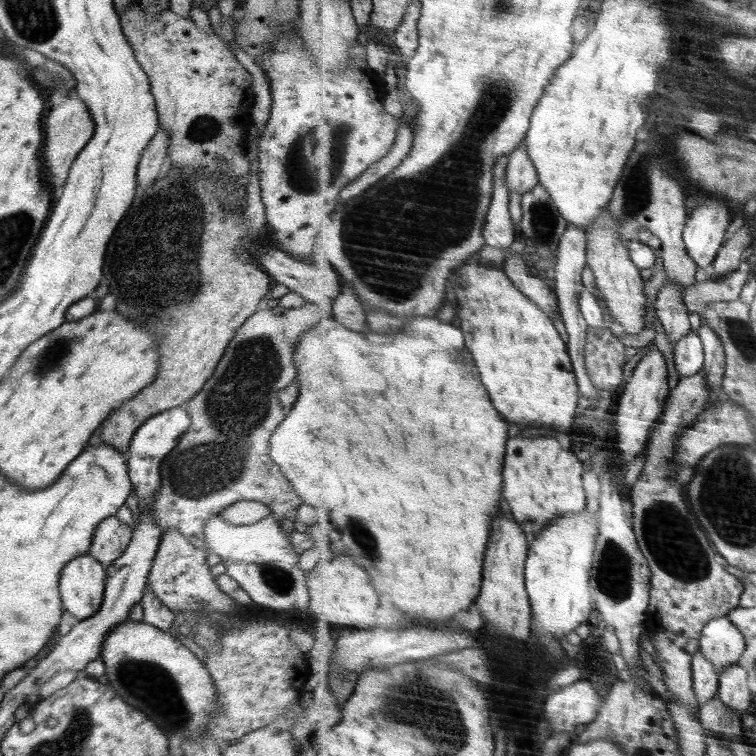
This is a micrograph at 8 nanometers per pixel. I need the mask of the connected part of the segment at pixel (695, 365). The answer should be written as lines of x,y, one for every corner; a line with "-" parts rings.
692,331
682,339
675,349
675,366
680,377
699,375
705,368
707,357
705,344
699,333

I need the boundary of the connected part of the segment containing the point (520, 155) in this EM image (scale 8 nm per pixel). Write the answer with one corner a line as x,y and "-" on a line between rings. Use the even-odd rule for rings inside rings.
527,142
520,145
511,154
511,167
507,172
507,185
511,192
526,194
534,190
540,183
539,170
529,155

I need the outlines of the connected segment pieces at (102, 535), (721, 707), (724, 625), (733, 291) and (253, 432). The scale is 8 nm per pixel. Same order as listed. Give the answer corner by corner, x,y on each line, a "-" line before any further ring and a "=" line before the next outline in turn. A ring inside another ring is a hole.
116,515
100,522
92,537
92,544
87,552
105,568
122,556
130,544
133,530
120,521
=
719,694
710,702
702,704
699,714
705,730
715,732
715,736
723,736
727,744
738,742
738,738
744,734
744,720
720,698
=
728,614
708,623
701,638
701,651
722,672
742,660
746,641
747,636
=
744,264
742,268
728,276
714,278
711,275
708,282
698,282
694,286
687,287
684,300
691,312
699,314
710,303
731,304
741,299
744,287
750,282
750,278
752,278
750,266
=
305,301
300,308
284,308
278,305
256,311
240,328
237,328
211,378
204,384
200,393
184,405
191,419
190,427
160,465
162,488
160,494
154,496
152,509
149,511
163,533
169,528
175,528
190,544
203,548
207,520
239,501
265,504
280,523
288,519
308,518
304,504
294,491
291,482
284,478
280,467
271,459
269,440
280,420
284,420
278,392
296,378
296,366
292,362
292,357
297,342
314,324
322,320
330,323
334,314
334,304
320,305

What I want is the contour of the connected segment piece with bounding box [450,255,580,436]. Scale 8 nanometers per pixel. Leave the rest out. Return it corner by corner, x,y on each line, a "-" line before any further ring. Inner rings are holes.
478,255
470,259
464,268
456,270
450,281
456,294
460,296
460,304
464,304
460,306
460,316
464,320
461,327
467,336
468,348
478,360
482,380
484,384
488,384
488,392
492,392
496,408
500,408
500,412
504,412
504,416
508,416
508,422
512,424
540,429
546,426
554,432
558,430
556,436
566,434
566,430
570,434
576,420
574,414
578,410
580,388
569,343
566,343
554,326
552,316
514,283
504,267
484,264

